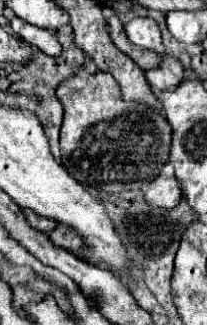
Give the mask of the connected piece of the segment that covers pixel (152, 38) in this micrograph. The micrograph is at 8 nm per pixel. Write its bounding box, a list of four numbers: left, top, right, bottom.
[125,18,161,50]

